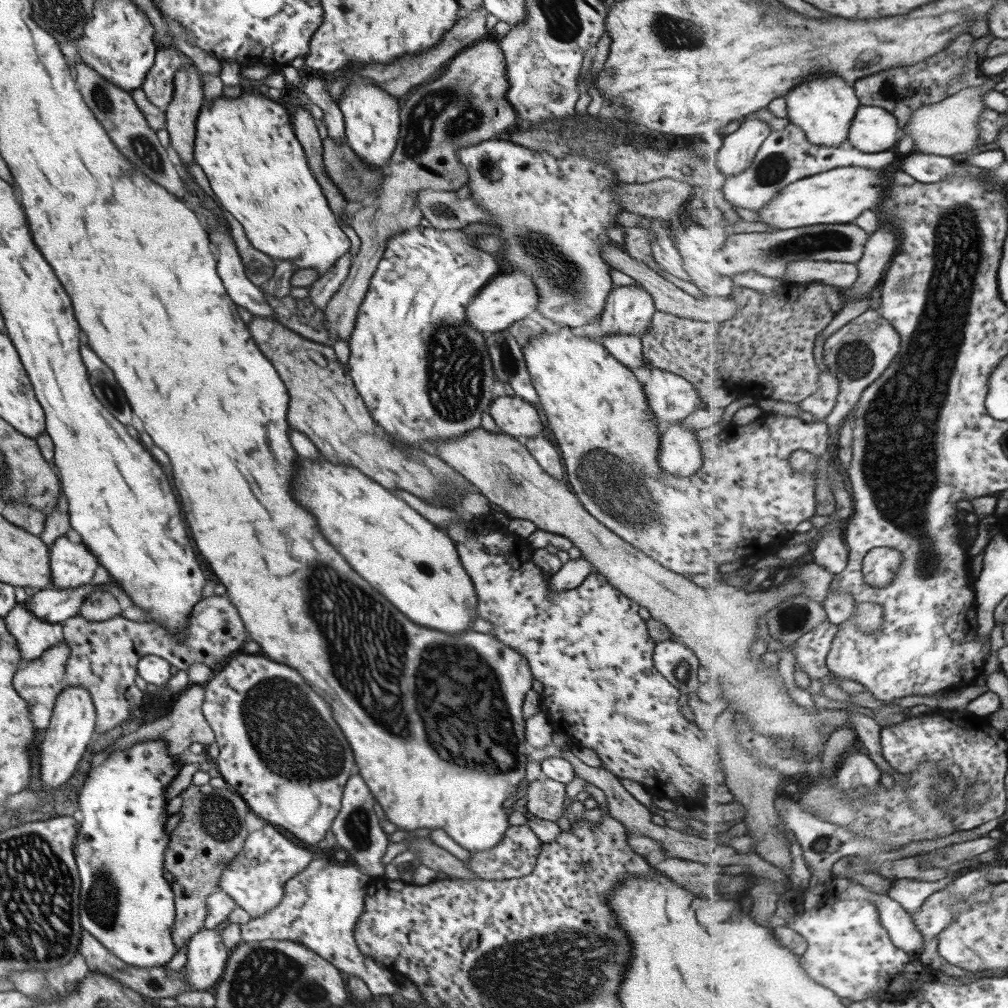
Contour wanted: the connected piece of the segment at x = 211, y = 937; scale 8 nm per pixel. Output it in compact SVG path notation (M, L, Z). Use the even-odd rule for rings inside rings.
M221 926L201 927L187 945L184 982L194 990L205 991L222 977L229 950L222 945Z

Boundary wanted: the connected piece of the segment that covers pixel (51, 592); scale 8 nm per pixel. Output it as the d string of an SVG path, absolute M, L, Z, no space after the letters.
M115 582L101 583L98 585L82 585L74 589L41 589L35 590L32 597L27 597L23 604L37 618L50 623L63 623L65 619L79 614L80 606L90 592L102 588L109 594L117 596L123 594L122 588Z

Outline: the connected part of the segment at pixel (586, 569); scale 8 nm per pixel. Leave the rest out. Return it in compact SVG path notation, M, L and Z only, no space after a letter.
M583 557L557 564L555 573L550 577L548 593L556 593L579 586L581 581L593 570L594 566Z

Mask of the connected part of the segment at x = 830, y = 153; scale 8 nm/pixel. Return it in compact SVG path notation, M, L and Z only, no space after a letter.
M789 122L784 129L774 130L767 137L747 171L732 177L722 177L720 188L725 194L725 205L730 210L740 207L761 212L765 206L773 202L773 198L777 198L777 193L783 192L787 186L795 182L803 181L803 178L843 166L879 169L891 164L895 158L896 149L866 153L855 148L848 140L841 146L816 145L807 138L806 132L800 126Z

